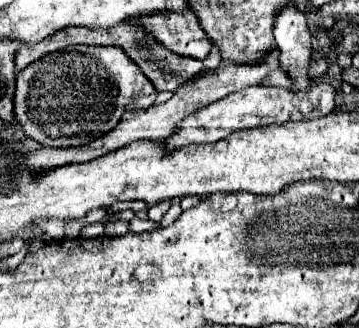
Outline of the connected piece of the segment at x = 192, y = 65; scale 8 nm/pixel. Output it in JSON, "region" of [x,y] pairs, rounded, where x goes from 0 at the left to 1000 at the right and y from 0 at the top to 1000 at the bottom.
{"region":[[[357,58],[351,70],[329,70],[323,82],[301,82],[301,88],[245,88],[245,82],[184,82],[178,95],[150,101],[145,113],[89,137],[89,131],[61,131],[56,155],[45,162],[45,223],[56,223],[61,210],[72,210],[89,186],[106,186],[111,174],[123,174],[139,155],[170,155],[178,137],[212,137],[212,131],[234,131],[234,137],[329,137],[351,155],[351,168],[396,210],[396,223],[429,253],[435,277],[485,277],[496,271],[507,253],[518,253],[529,235],[546,235],[568,198],[552,180],[535,174],[507,174],[490,168],[468,149],[457,149],[446,131],[435,131],[435,119],[423,119],[423,107],[412,107],[401,88],[368,76],[373,58]]]}

